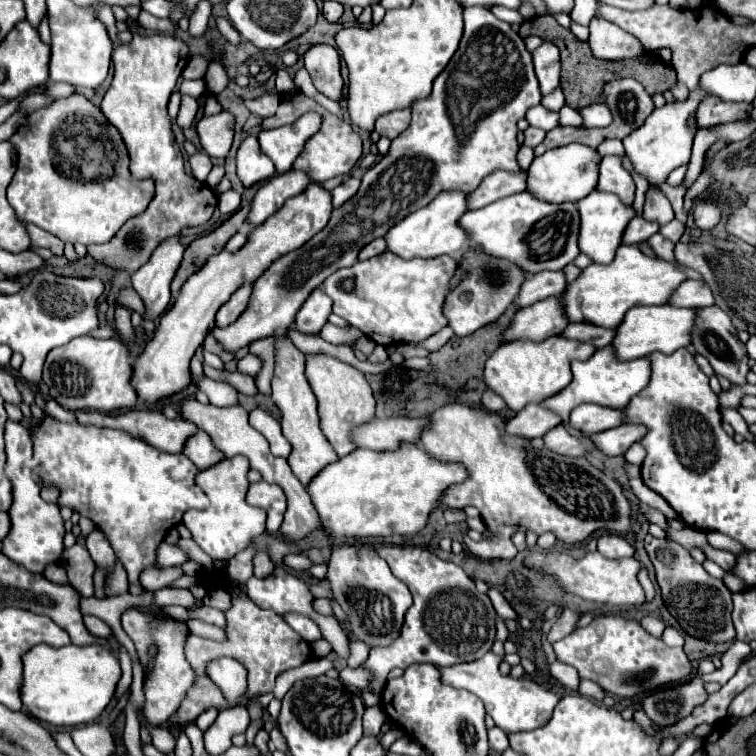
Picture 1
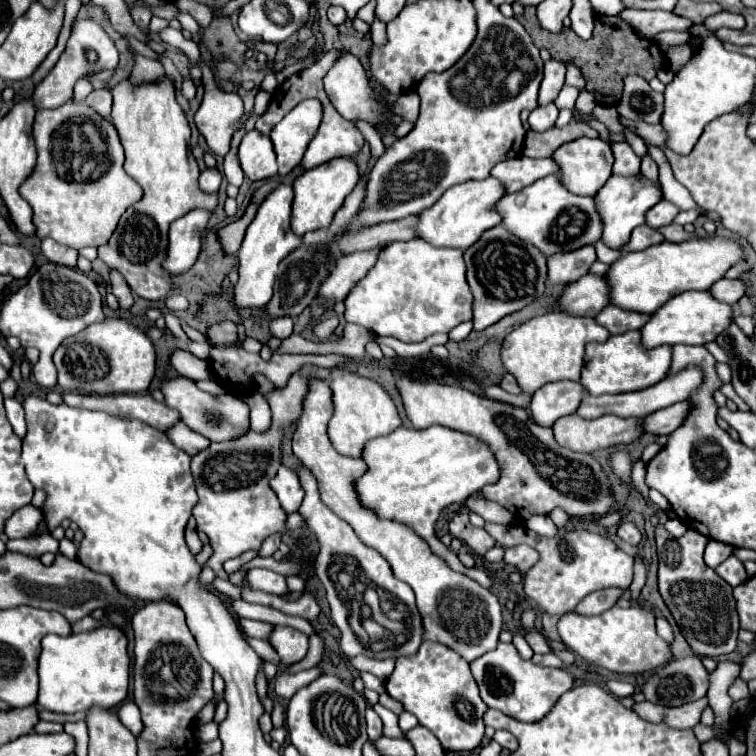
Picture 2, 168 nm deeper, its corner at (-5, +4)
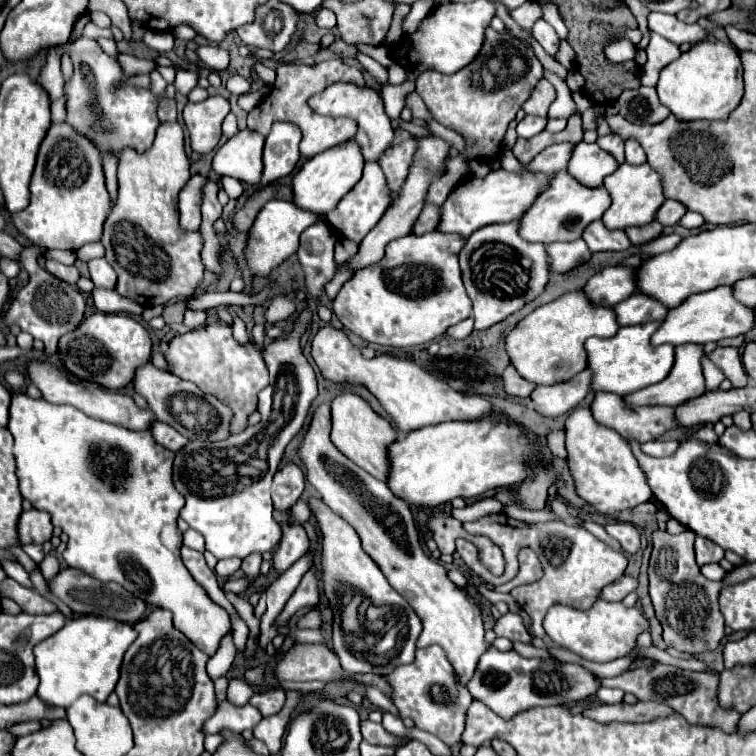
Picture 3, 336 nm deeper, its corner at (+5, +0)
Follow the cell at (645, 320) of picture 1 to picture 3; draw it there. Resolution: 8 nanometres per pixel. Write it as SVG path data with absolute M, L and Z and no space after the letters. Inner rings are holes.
M721 286L721 288L713 288L709 292L693 294L693 296L689 296L689 300L685 300L677 308L673 308L669 312L669 316L663 320L661 328L653 334L651 344L659 346L659 344L669 342L673 346L679 346L679 344L687 344L687 342L695 342L695 344L717 342L723 338L735 338L735 336L747 334L753 328L753 322L755 322L755 310L741 304L733 296L731 286Z

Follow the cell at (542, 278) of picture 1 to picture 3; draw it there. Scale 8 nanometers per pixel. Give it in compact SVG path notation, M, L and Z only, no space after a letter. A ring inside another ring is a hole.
M579 238L573 242L553 242L547 244L547 252L551 258L551 272L569 272L575 264L583 264L591 258L587 244Z

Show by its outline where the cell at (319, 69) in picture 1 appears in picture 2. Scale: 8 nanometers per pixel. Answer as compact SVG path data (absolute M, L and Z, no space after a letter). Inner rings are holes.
M349 52L341 54L341 56L335 60L335 64L331 66L331 70L325 74L323 82L325 82L325 90L327 90L327 96L329 96L331 104L337 108L337 112L339 112L343 118L347 118L347 120L357 120L357 118L361 118L361 120L367 120L367 122L373 124L373 126L375 126L377 122L381 122L381 118L383 118L383 114L385 114L383 104L381 104L381 96L383 96L383 94L369 84L369 78L367 78L367 74L365 74L361 62L359 62L353 54L349 54Z

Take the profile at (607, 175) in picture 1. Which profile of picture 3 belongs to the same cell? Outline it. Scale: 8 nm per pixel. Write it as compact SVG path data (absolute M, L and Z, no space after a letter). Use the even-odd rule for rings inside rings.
M611 132L611 134L607 134L607 136L599 136L599 138L597 138L597 144L599 144L603 150L611 152L619 162L625 162L625 156L623 156L623 138L621 138L619 134Z

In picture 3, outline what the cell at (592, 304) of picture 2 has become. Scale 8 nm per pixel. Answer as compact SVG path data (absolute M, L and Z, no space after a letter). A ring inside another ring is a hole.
M611 266L595 274L587 286L585 292L589 292L589 300L595 300L595 304L613 306L631 296L637 290L637 268L629 266Z

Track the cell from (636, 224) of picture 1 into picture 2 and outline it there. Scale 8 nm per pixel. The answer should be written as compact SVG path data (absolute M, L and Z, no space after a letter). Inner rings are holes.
M661 200L659 204L655 204L651 208L651 212L645 214L645 224L651 226L651 228L661 228L661 226L667 226L673 222L675 214L679 212L679 208L667 200Z

